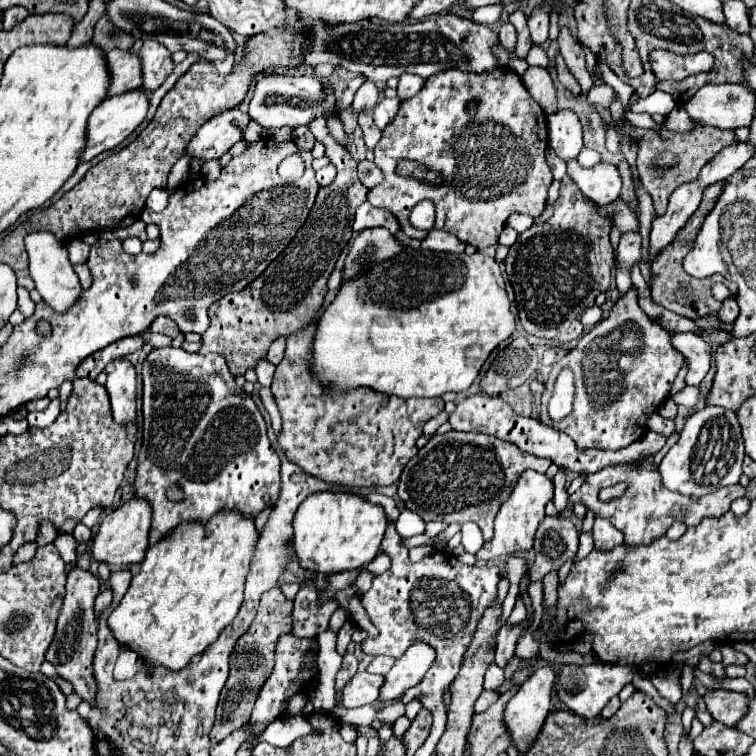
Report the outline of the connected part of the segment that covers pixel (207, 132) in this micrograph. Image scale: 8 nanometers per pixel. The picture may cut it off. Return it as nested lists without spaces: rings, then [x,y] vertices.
[[[232,108],[218,116],[212,116],[192,138],[192,142],[188,144],[188,152],[192,154],[192,158],[202,160],[220,158],[228,148],[242,140],[242,128],[246,128],[248,124],[250,116],[240,108]]]

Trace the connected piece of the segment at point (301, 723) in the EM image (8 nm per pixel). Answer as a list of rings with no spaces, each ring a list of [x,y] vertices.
[[[302,715],[283,716],[269,724],[261,735],[248,737],[243,744],[254,748],[258,743],[266,741],[274,746],[286,748],[297,738],[312,732],[313,728]]]

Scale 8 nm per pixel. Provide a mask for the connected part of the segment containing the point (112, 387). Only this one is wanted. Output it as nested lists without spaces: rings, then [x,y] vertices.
[[[118,358],[112,362],[106,380],[106,390],[110,396],[114,422],[136,422],[136,370],[126,358]]]

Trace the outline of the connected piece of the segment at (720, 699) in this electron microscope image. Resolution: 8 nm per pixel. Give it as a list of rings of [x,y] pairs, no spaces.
[[[710,690],[708,694],[704,694],[704,702],[714,720],[734,726],[746,714],[746,704],[750,702],[750,698],[732,690]]]

